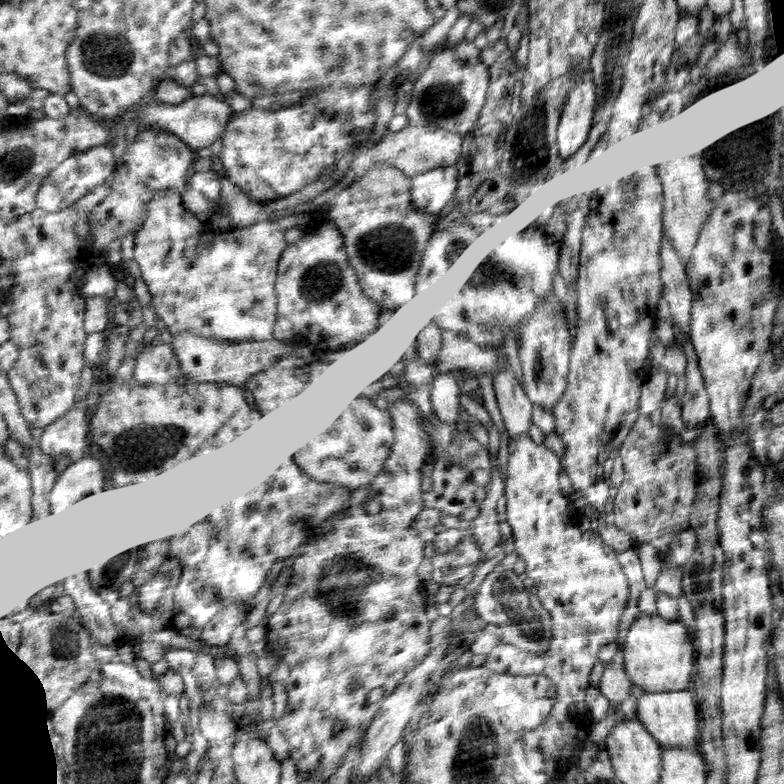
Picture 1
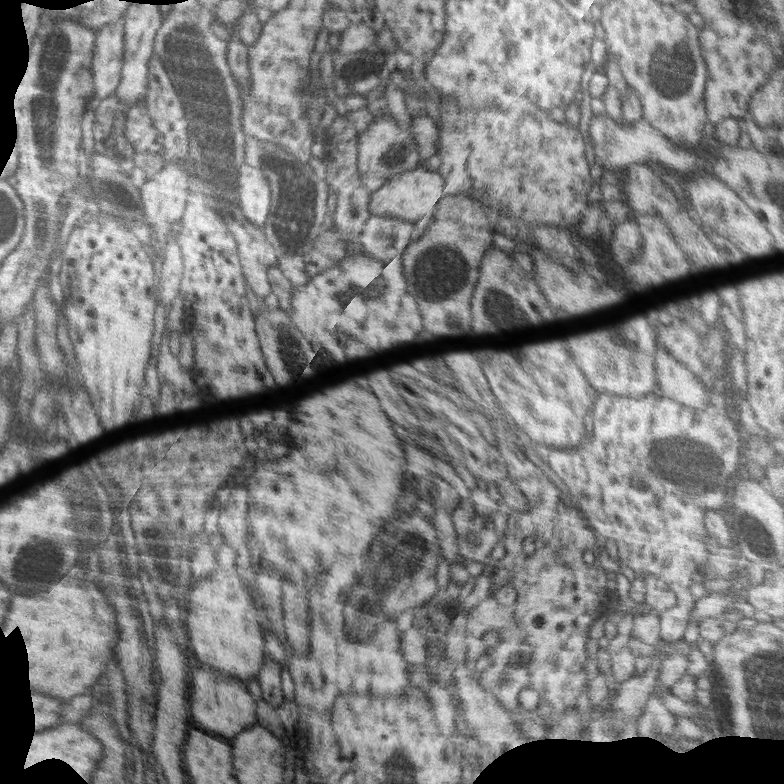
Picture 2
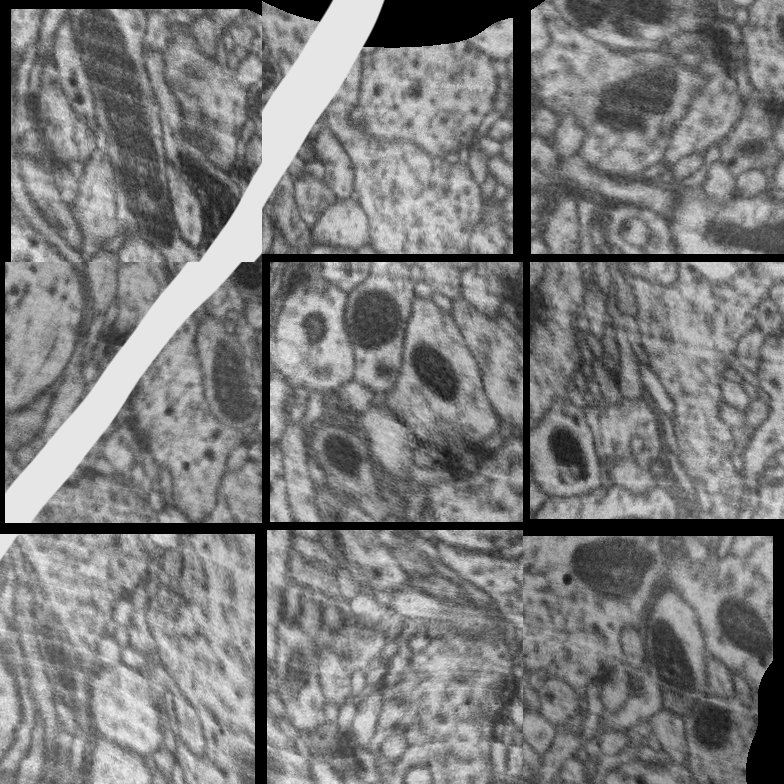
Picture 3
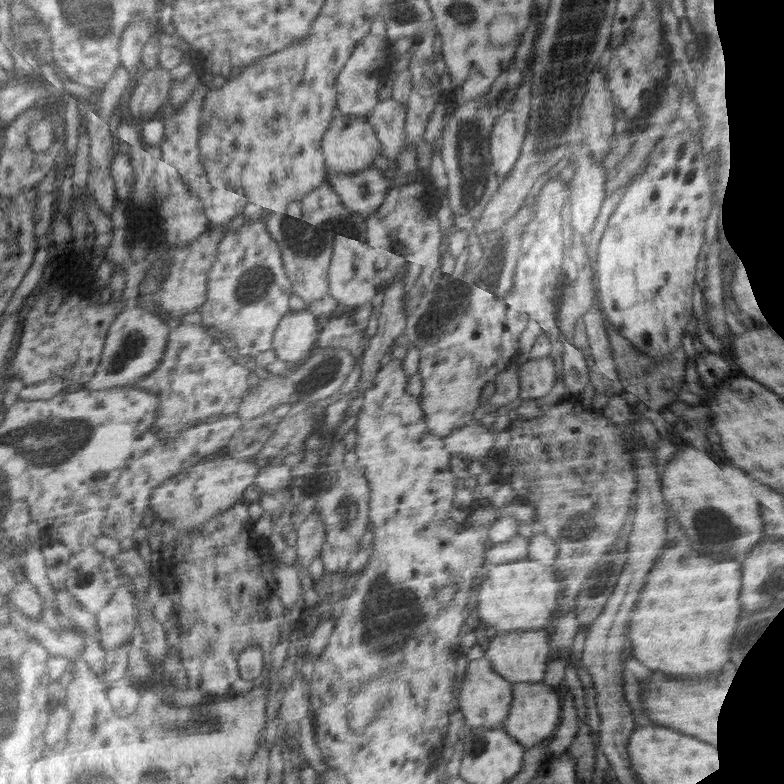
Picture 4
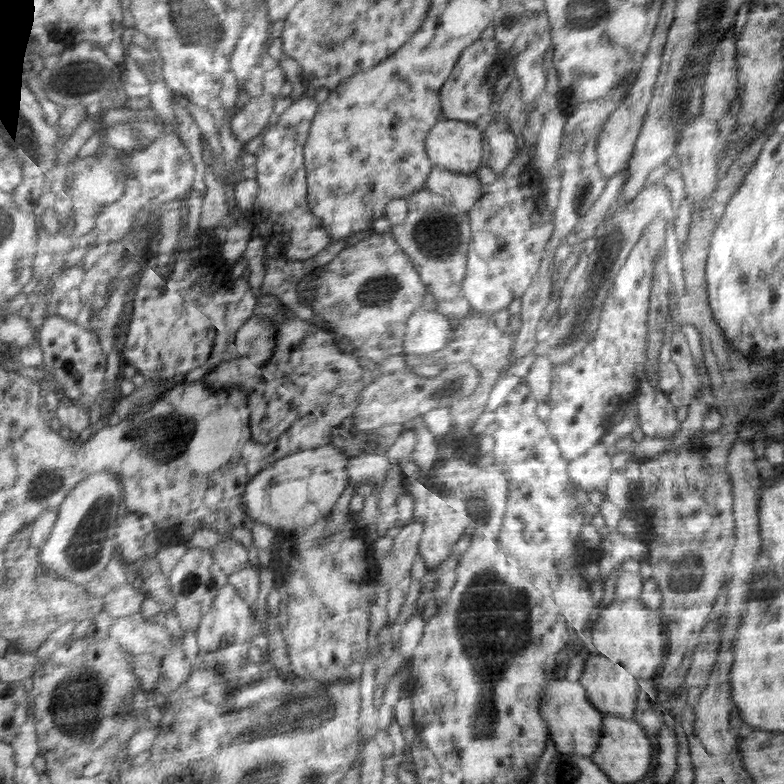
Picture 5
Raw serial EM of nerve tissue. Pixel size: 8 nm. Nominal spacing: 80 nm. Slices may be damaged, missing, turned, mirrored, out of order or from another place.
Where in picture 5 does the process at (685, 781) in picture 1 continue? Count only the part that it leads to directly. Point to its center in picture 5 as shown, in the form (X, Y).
(625, 750)

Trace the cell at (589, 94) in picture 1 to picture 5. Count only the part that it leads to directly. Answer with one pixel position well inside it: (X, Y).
(614, 145)

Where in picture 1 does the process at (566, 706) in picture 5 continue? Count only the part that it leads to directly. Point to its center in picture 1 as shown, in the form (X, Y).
(630, 753)

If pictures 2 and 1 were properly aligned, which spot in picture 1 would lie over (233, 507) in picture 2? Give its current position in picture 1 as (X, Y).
(627, 565)

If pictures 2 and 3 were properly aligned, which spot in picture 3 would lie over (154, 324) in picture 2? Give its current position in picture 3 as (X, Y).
(70, 353)

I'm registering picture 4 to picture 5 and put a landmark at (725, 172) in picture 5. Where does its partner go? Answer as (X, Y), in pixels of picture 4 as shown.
(605, 175)

